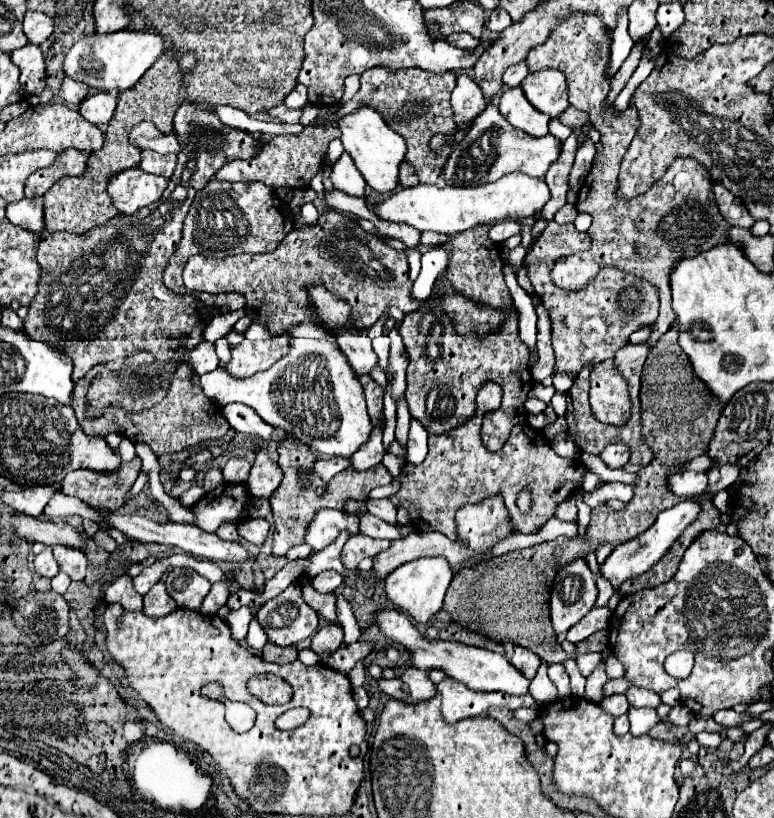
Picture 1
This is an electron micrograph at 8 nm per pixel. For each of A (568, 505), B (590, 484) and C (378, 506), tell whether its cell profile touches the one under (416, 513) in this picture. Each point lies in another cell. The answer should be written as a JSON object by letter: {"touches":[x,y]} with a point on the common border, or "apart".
{"A":{"touches":[559,502]},"B":{"touches":[581,476]},"C":{"touches":[392,503]}}

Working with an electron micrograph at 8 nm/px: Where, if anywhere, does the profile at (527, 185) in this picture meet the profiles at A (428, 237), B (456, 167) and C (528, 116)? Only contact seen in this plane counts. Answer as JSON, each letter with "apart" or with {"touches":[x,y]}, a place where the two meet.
{"A":{"touches":[435,232]},"B":{"touches":[497,180]},"C":"apart"}

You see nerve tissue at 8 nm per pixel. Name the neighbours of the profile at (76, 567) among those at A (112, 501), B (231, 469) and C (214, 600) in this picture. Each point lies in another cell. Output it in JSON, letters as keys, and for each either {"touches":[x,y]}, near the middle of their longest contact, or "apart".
{"A":"apart","B":"apart","C":"apart"}

